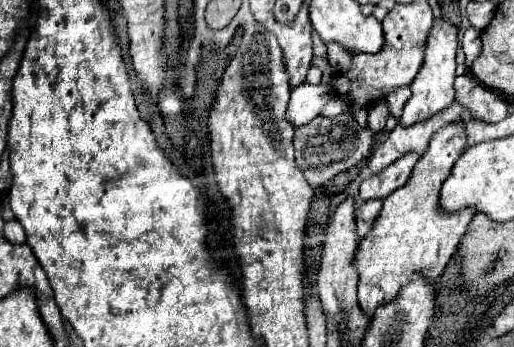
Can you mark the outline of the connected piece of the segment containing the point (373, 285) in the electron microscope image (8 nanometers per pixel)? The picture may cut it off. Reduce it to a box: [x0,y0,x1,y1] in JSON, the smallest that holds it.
[354,122,472,318]

